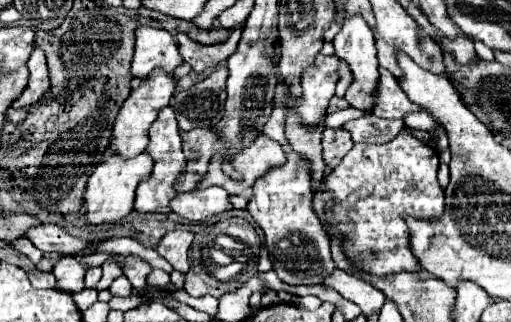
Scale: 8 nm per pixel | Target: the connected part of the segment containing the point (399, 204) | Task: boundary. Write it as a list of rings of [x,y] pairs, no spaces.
[[[402,130],[394,140],[386,144],[354,144],[354,148],[344,156],[338,168],[330,172],[324,180],[336,180],[336,192],[324,188],[324,192],[314,196],[314,210],[318,218],[328,218],[336,230],[342,230],[344,252],[348,258],[360,264],[360,270],[368,270],[374,276],[388,276],[400,270],[422,274],[416,258],[408,248],[408,226],[404,226],[404,216],[414,218],[438,218],[444,212],[444,190],[438,184],[438,154],[428,144],[414,138],[410,132]]]

